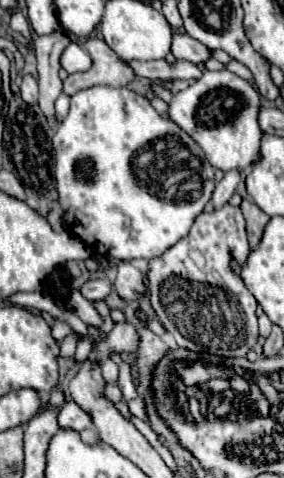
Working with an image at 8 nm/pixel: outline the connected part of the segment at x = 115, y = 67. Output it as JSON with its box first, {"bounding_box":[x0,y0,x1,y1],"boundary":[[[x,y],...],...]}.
{"bounding_box":[64,38,136,96],"boundary":[[[88,38],[84,48],[92,58],[92,68],[86,72],[70,74],[64,80],[64,94],[72,96],[76,90],[96,86],[96,84],[126,86],[136,78],[136,72],[132,70],[132,66],[126,60],[122,60],[104,40]]]}

